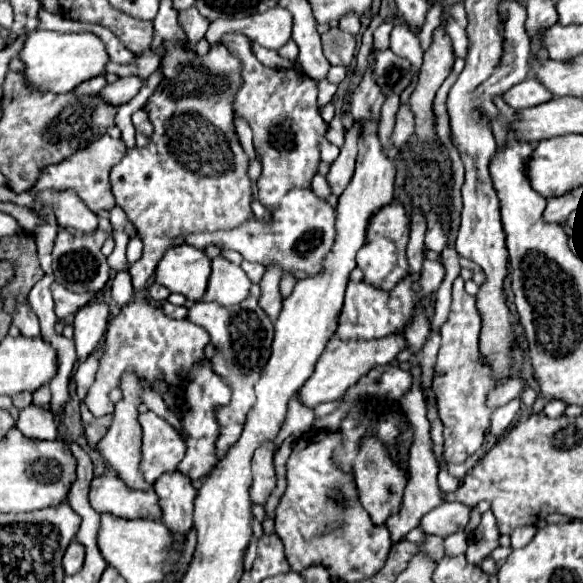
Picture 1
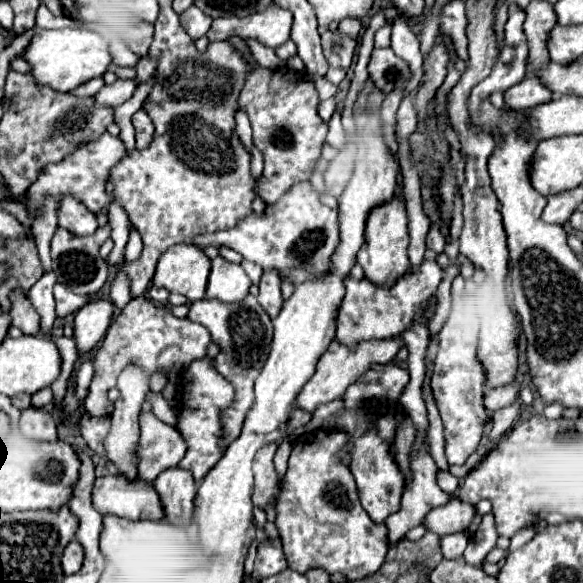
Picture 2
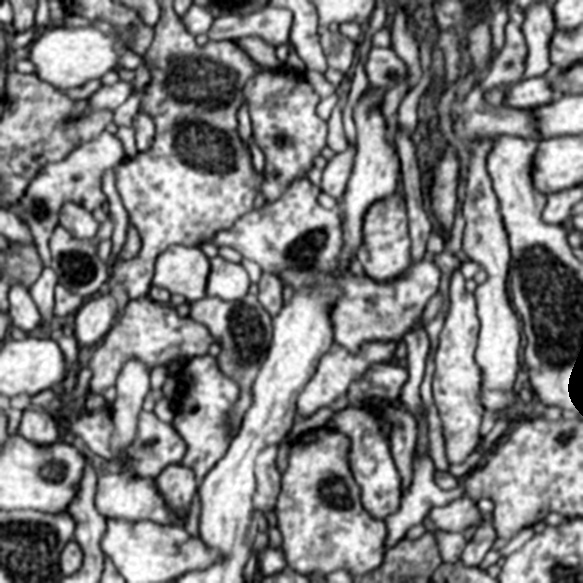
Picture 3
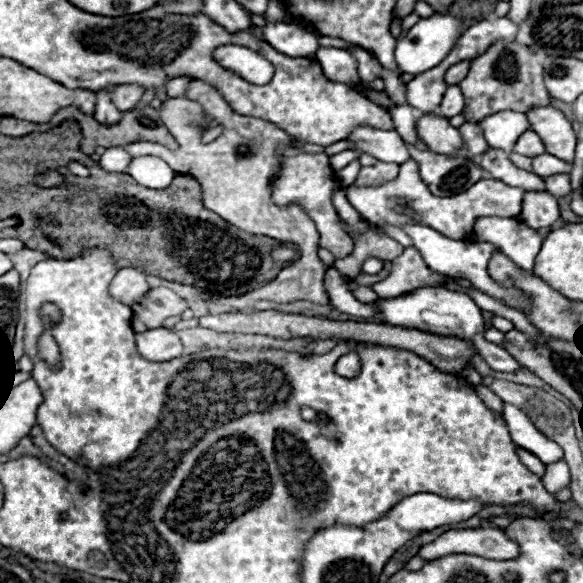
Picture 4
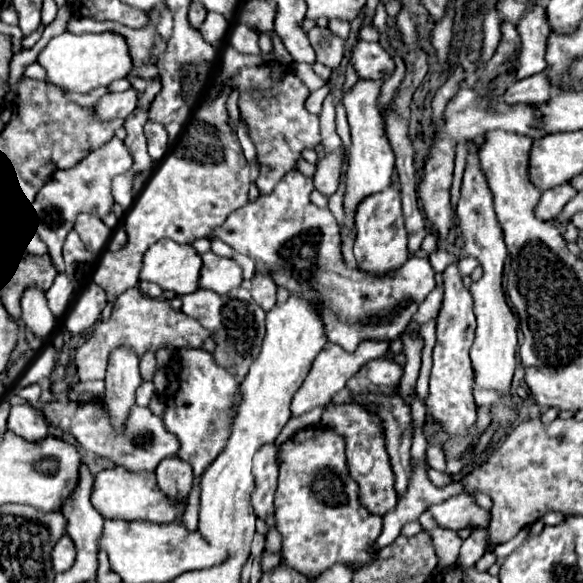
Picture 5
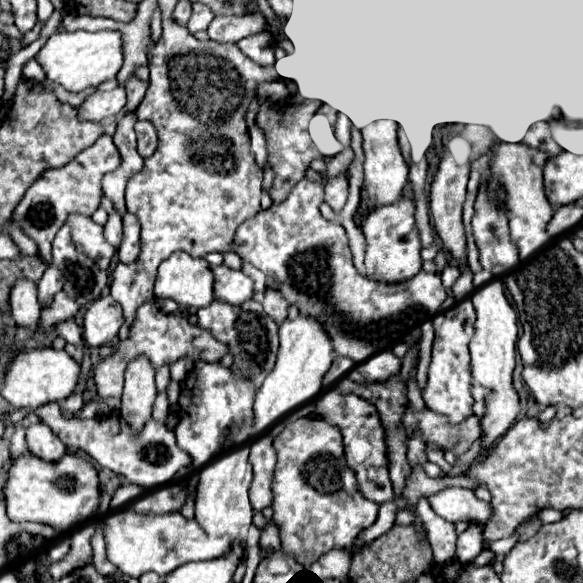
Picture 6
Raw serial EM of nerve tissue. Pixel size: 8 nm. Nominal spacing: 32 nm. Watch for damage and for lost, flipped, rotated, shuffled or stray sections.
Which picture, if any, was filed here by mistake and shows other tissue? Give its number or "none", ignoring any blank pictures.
4

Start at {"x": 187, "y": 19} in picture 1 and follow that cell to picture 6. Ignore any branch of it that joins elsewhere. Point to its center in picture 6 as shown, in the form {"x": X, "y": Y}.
{"x": 201, "y": 18}

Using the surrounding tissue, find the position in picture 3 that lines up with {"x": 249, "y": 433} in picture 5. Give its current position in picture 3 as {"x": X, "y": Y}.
{"x": 254, "y": 436}

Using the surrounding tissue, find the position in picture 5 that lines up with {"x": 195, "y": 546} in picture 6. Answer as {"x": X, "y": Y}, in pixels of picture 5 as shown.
{"x": 199, "y": 555}

